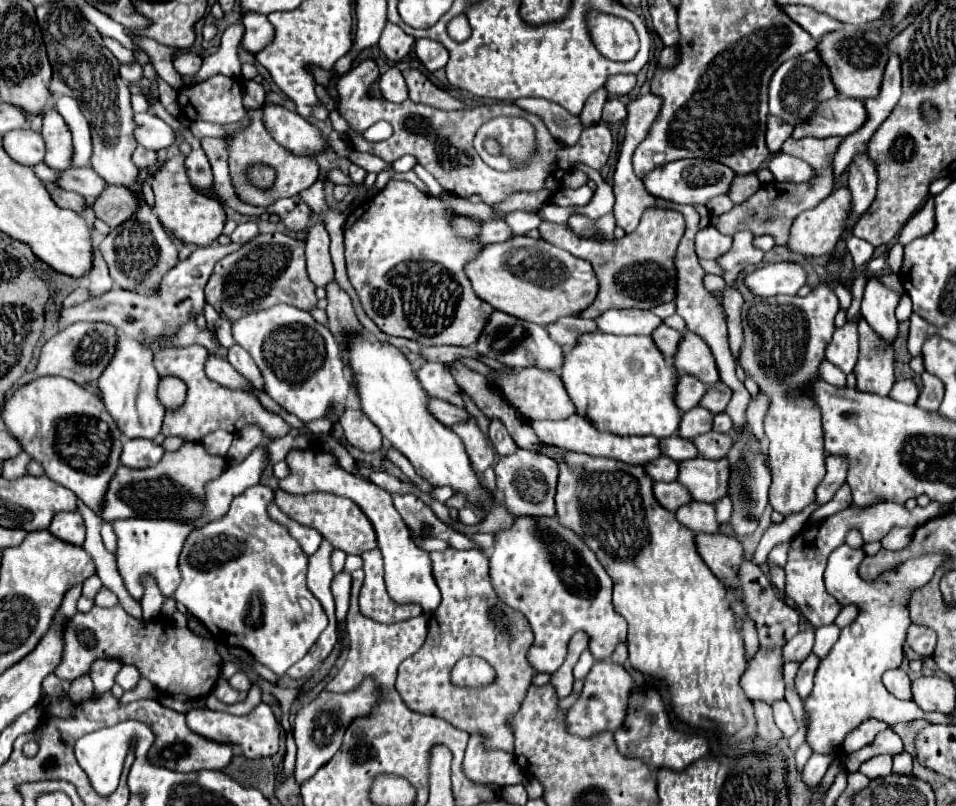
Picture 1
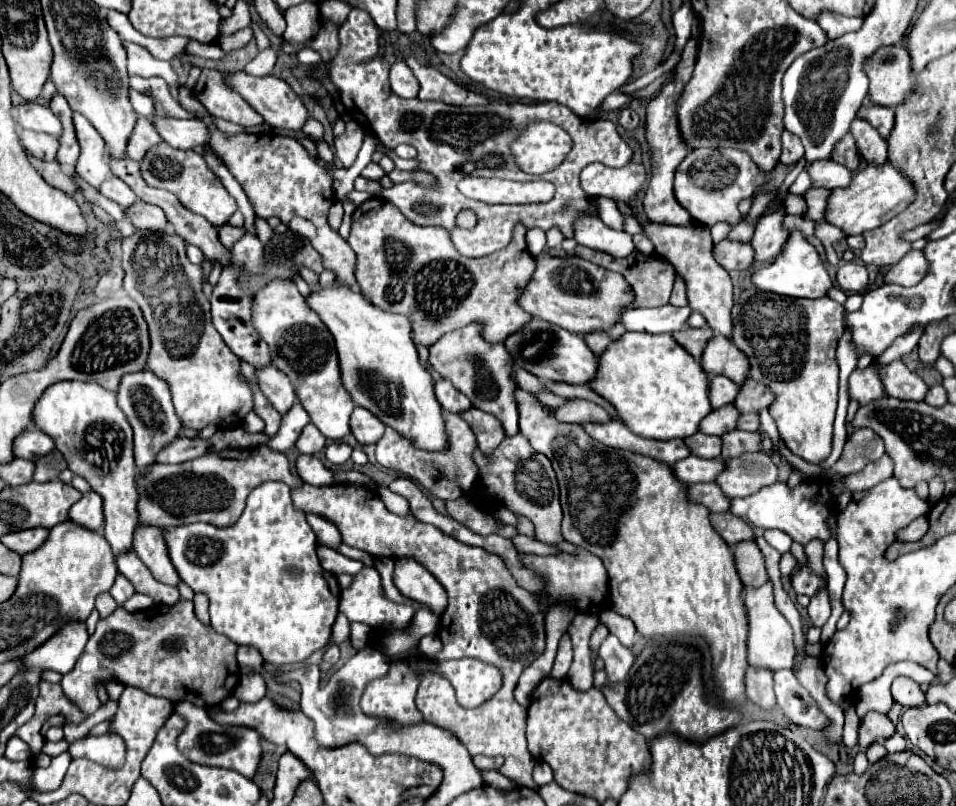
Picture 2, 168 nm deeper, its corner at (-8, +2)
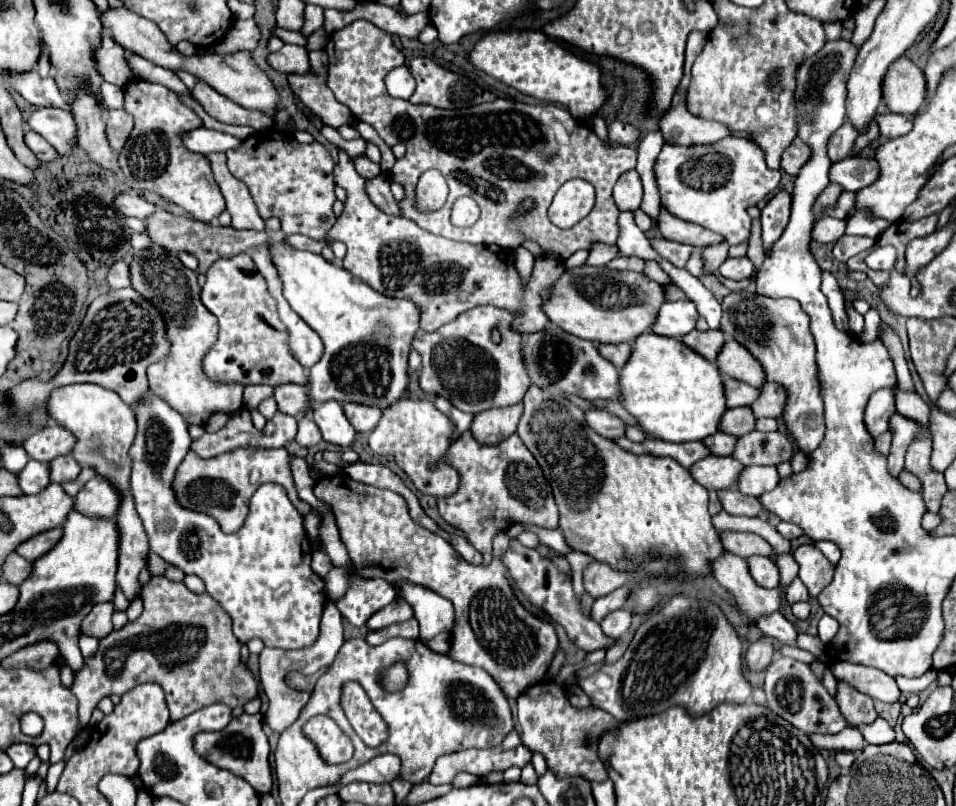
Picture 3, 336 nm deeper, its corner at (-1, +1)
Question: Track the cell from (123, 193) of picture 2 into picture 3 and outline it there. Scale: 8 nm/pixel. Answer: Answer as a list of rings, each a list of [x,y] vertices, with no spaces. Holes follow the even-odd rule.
[[[119,194],[117,206],[125,216],[135,216],[139,220],[147,220],[157,210],[157,206],[153,202],[147,202],[145,198],[141,198],[137,194]]]

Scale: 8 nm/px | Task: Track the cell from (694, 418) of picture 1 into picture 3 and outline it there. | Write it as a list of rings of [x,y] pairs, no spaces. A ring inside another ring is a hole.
[[[749,406],[731,408],[729,414],[725,414],[725,418],[721,420],[721,430],[733,436],[745,436],[755,430],[755,422],[757,418]]]

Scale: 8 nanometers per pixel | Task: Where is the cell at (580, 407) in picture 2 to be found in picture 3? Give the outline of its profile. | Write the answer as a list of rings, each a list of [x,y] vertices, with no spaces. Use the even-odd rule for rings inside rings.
[[[591,410],[585,414],[589,426],[603,438],[621,438],[625,436],[625,422],[607,410]]]

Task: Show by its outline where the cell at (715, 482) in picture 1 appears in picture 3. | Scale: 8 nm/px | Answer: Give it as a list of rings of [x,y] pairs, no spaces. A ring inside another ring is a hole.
[[[749,466],[741,472],[739,490],[749,496],[761,496],[779,484],[779,472],[775,466]]]

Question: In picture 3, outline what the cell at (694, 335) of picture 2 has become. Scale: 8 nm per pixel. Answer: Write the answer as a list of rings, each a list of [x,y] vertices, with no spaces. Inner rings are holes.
[[[693,330],[689,336],[681,338],[689,348],[697,350],[701,356],[705,356],[707,360],[715,362],[717,354],[721,352],[721,346],[725,344],[725,334],[721,330],[707,330],[707,332],[699,332]]]

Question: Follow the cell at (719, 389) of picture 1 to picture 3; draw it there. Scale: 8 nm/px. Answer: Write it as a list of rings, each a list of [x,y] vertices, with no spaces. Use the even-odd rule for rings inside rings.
[[[765,382],[761,388],[761,398],[753,402],[753,412],[757,418],[779,418],[787,404],[787,390],[777,382]]]

